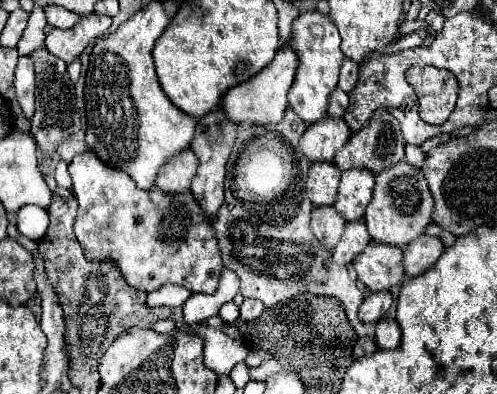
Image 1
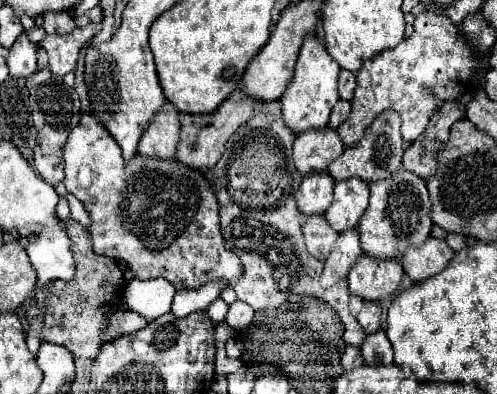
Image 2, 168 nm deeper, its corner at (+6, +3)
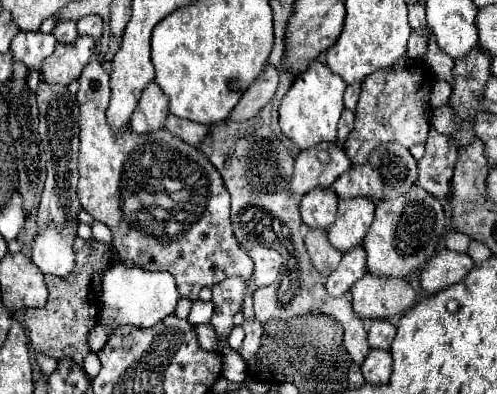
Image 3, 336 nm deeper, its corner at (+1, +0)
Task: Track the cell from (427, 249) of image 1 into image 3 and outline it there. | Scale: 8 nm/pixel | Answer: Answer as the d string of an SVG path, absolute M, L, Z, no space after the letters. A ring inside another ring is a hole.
M445 248L437 252L431 258L431 262L427 262L421 268L419 282L423 290L433 294L459 282L471 268L473 268L473 260L467 254L459 254L459 252Z

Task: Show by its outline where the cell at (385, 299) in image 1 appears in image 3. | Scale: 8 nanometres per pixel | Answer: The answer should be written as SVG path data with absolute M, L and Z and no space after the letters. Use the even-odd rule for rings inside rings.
M373 320L371 328L369 328L369 334L367 334L369 346L371 348L389 350L395 332L397 332L397 328L391 322L387 322L387 320Z

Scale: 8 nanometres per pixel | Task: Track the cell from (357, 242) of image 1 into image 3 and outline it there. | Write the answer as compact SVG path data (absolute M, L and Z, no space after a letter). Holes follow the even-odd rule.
M355 246L343 254L343 260L339 268L329 274L327 278L327 292L331 296L341 296L345 294L363 274L367 272L367 254L363 252L361 246Z

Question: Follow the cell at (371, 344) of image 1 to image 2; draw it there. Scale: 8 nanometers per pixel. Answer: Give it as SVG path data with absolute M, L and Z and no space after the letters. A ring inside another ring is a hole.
M346 347L346 353L342 355L340 365L342 365L344 369L356 369L356 367L360 367L360 365L362 365L360 349L358 349L358 347Z

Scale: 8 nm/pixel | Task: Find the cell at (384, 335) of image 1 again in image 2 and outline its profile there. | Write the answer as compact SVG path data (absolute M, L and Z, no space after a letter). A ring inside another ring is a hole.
M384 331L372 333L360 347L366 365L390 365L392 363L392 345Z

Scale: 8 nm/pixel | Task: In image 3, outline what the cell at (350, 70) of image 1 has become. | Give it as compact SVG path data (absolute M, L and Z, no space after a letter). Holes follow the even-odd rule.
M349 84L345 90L345 108L355 110L357 100L359 100L359 92L361 92L361 84Z

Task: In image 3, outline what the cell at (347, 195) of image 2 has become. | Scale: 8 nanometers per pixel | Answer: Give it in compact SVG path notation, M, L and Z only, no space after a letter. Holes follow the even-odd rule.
M367 196L339 200L337 218L327 230L331 244L341 252L361 244L363 236L367 234L373 222L373 212L375 212L375 204Z

